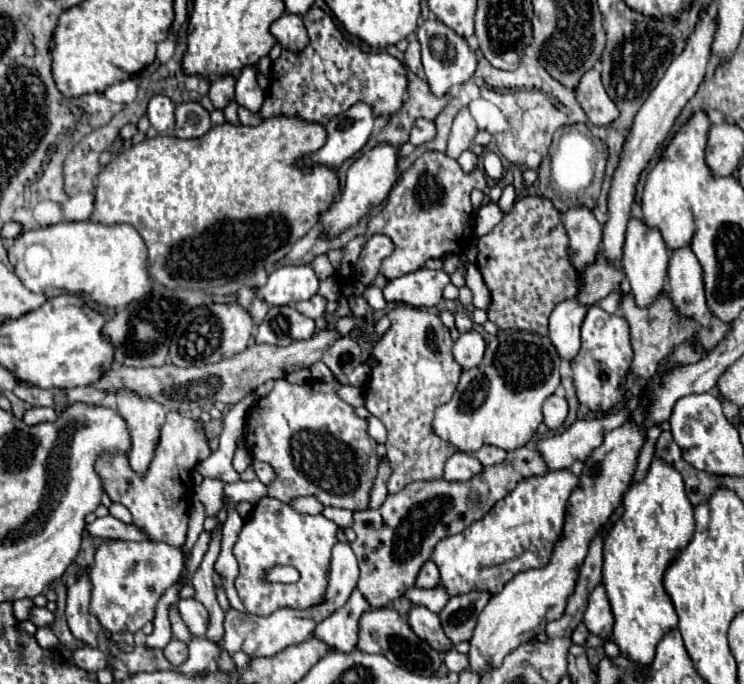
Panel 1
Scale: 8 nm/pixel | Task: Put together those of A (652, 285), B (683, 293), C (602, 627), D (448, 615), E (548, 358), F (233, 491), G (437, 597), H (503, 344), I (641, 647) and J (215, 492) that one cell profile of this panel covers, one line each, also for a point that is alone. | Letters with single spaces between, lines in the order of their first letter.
A
B
C
D
E H
F
G
I
J

